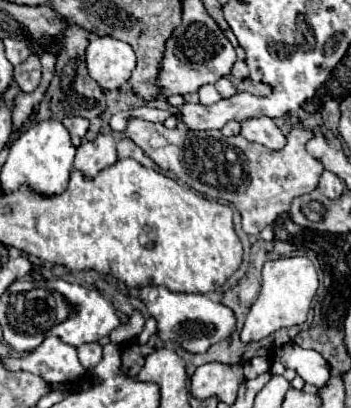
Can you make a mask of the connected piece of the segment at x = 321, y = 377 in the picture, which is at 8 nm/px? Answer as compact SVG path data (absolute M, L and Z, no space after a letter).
M294 342L284 344L274 354L274 360L282 362L286 368L294 368L298 372L298 376L302 376L304 382L314 384L316 388L326 386L326 382L330 378L328 362L316 350L304 350Z

